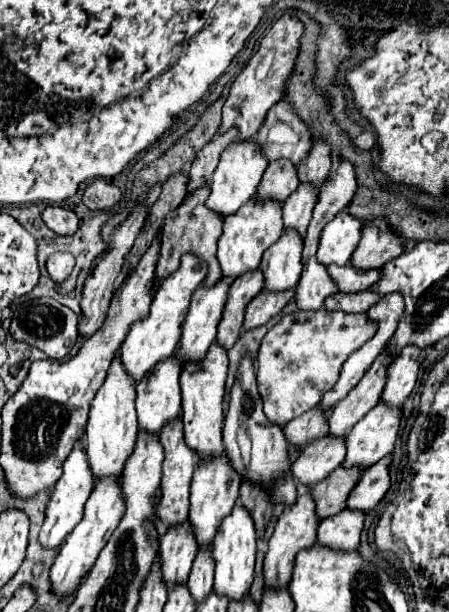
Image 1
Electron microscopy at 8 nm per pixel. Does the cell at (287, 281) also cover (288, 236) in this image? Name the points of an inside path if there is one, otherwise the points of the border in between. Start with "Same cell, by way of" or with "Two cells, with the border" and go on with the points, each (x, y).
Same cell, by way of (291, 265)

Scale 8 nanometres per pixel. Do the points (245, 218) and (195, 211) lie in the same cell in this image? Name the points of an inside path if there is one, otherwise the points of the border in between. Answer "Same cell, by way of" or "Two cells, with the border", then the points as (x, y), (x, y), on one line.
Two cells, with the border (224, 219), (222, 234), (218, 241), (218, 250), (216, 253), (216, 257), (219, 261), (224, 277)

